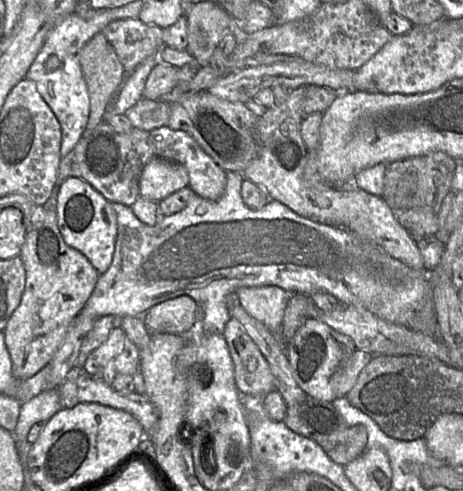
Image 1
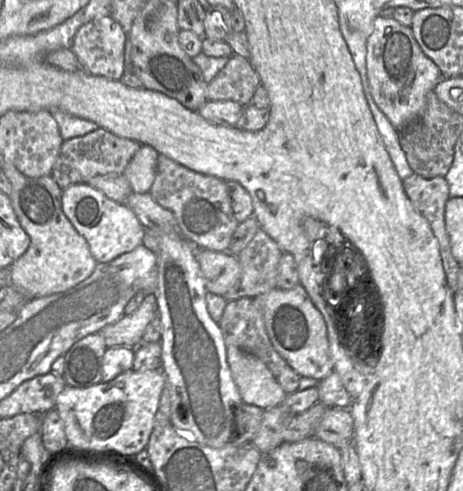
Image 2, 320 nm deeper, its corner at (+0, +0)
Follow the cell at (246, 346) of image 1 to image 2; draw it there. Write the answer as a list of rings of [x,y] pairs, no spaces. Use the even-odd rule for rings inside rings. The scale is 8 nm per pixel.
[[[229,345],[227,361],[242,402],[267,410],[283,403],[287,394],[258,357]]]

